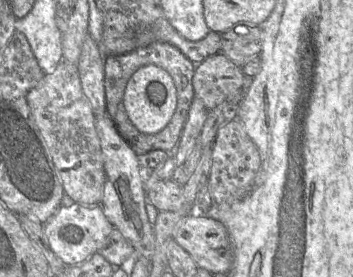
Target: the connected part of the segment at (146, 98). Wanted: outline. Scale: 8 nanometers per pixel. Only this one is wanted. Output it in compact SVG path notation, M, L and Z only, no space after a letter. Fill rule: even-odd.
M148 64L137 69L130 77L123 96L123 104L133 125L142 133L155 134L170 122L177 104L174 81L163 68Z

